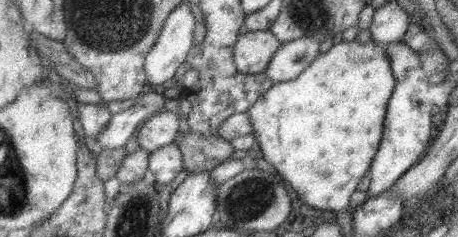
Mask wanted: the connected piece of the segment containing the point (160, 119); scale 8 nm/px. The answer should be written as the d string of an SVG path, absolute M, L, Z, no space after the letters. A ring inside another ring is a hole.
M159 112L157 115L150 115L148 120L140 126L136 136L138 148L148 154L160 147L173 144L177 137L178 120L173 112Z

